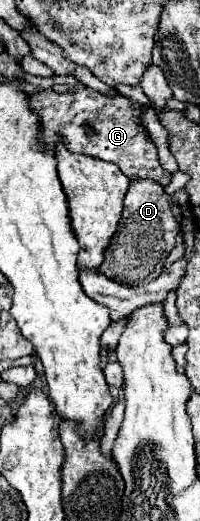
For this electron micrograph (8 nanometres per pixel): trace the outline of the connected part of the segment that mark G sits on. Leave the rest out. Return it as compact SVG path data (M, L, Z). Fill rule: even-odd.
M74 86L68 92L38 88L28 100L30 108L40 116L42 144L46 150L54 150L56 144L62 142L74 154L88 154L106 162L114 162L130 180L150 178L160 186L170 182L172 174L160 166L156 146L142 126L142 104L132 102L122 94L108 96L86 86ZM86 126L94 130L94 136L88 136Z

